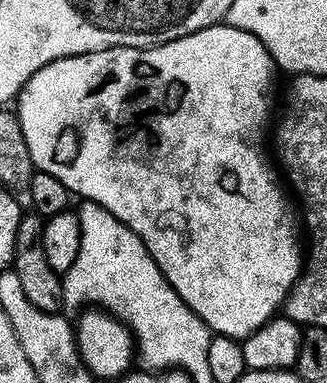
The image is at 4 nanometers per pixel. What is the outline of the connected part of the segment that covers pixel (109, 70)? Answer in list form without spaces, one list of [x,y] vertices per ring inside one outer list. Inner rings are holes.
[[[220,23],[205,27],[201,31],[193,31],[181,39],[173,39],[169,43],[161,43],[148,49],[113,47],[112,49],[102,49],[101,51],[93,51],[92,53],[82,53],[76,57],[62,57],[45,67],[41,67],[41,71],[37,71],[30,77],[17,98],[17,112],[19,122],[21,123],[21,132],[25,135],[25,144],[29,146],[29,155],[33,159],[36,170],[48,172],[49,175],[53,175],[54,178],[59,179],[71,195],[74,195],[76,198],[79,196],[79,199],[83,201],[96,201],[101,207],[105,207],[105,211],[109,211],[109,215],[113,215],[118,221],[125,223],[129,227],[129,231],[133,231],[139,236],[141,243],[145,243],[149,255],[155,260],[157,267],[173,287],[173,291],[177,291],[179,298],[207,324],[207,328],[211,330],[212,334],[219,334],[236,339],[245,338],[253,331],[257,331],[266,321],[270,321],[272,317],[276,316],[284,308],[287,295],[291,292],[293,286],[295,286],[295,280],[299,278],[299,274],[305,265],[305,249],[304,246],[303,249],[299,246],[299,233],[301,237],[301,229],[300,226],[299,229],[295,226],[295,217],[297,221],[296,210],[295,213],[291,210],[291,205],[287,202],[287,197],[283,194],[282,187],[279,186],[280,174],[277,172],[273,161],[273,166],[271,166],[271,161],[267,158],[267,149],[269,153],[269,126],[272,124],[271,92],[275,89],[275,73],[277,74],[276,63],[269,55],[267,48],[261,43],[261,39],[257,39],[257,35],[253,35],[249,31],[241,31],[237,27],[226,23]]]

